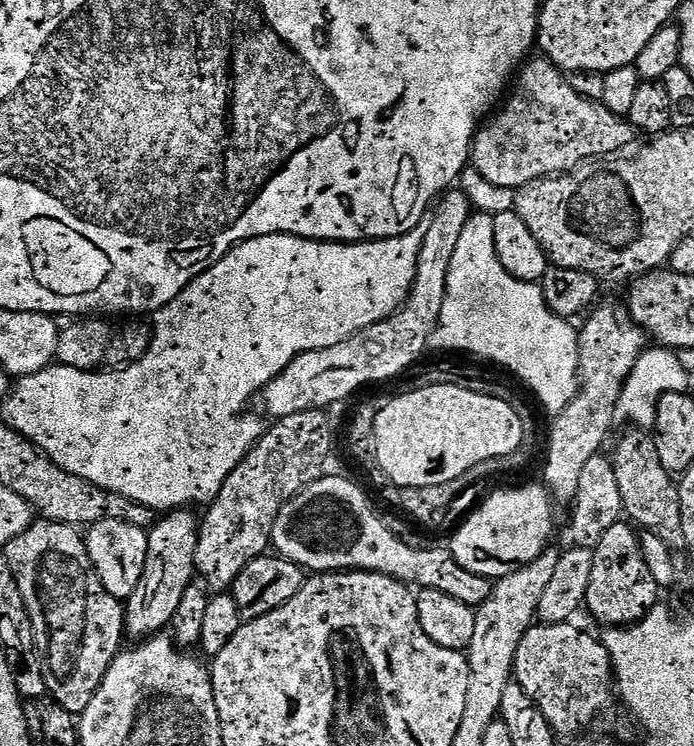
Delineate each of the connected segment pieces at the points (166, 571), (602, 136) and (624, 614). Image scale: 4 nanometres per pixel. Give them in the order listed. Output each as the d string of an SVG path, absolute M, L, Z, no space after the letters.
M172 510L147 529L148 553L140 584L126 602L124 627L127 635L151 638L163 633L174 618L184 592L193 583L196 566L198 516L192 510Z
M546 58L539 59L529 59L519 69L507 93L508 101L506 96L503 103L477 127L472 137L471 167L476 168L478 174L494 186L515 190L524 184L542 180L546 176L559 176L561 172L570 172L593 156L611 156L627 149L624 147L631 142L632 136L634 137L634 129L627 119L616 124L616 116L613 112L597 101L579 96L568 85L568 76L565 73L553 67Z
M617 522L610 526L610 530L602 534L591 553L589 588L586 590L583 603L594 619L601 620L604 626L627 626L641 620L651 608L657 607L659 600L656 599L662 595L662 589L656 584L643 560L638 532L631 523Z

